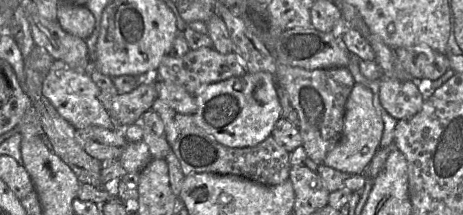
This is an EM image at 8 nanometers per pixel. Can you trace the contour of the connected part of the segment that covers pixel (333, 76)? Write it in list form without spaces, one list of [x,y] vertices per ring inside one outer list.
[[[278,60],[276,66],[276,83],[288,95],[299,118],[297,127],[302,137],[302,147],[308,159],[320,165],[341,138],[345,105],[356,83],[354,77],[346,67],[308,70],[283,64]]]

